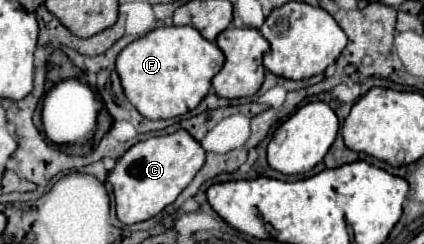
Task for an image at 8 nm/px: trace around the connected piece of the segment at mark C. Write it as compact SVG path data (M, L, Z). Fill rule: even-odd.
M176 130L174 134L148 138L134 144L108 172L108 182L114 188L116 218L122 224L136 224L162 212L190 184L190 180L202 168L204 158L206 152L202 150L200 142L194 140L186 130Z

